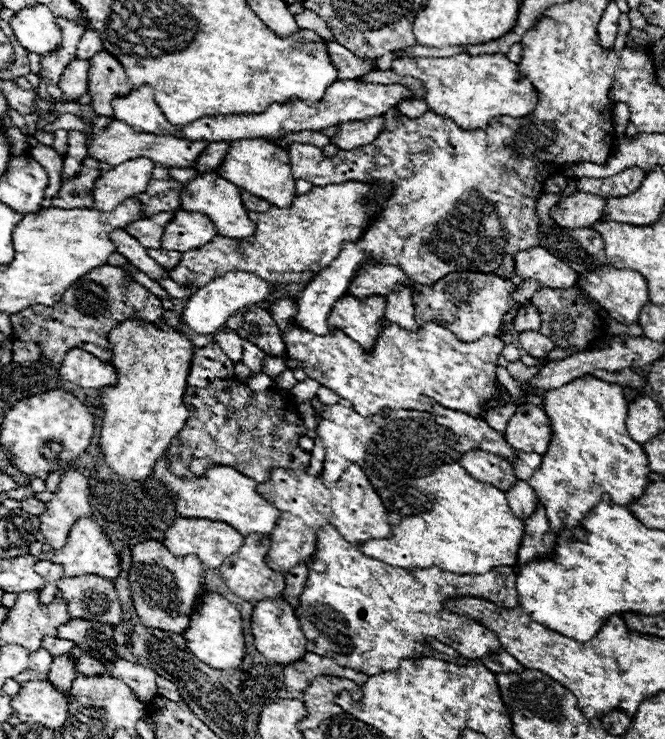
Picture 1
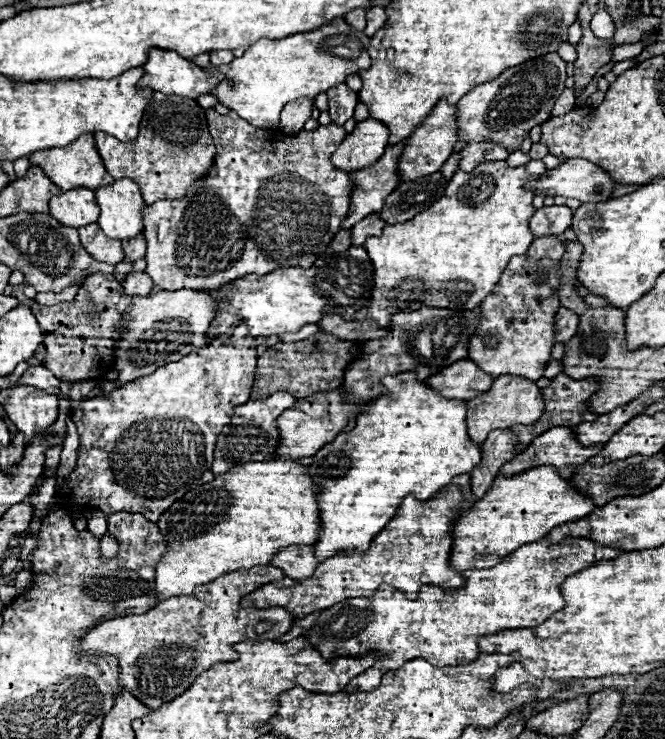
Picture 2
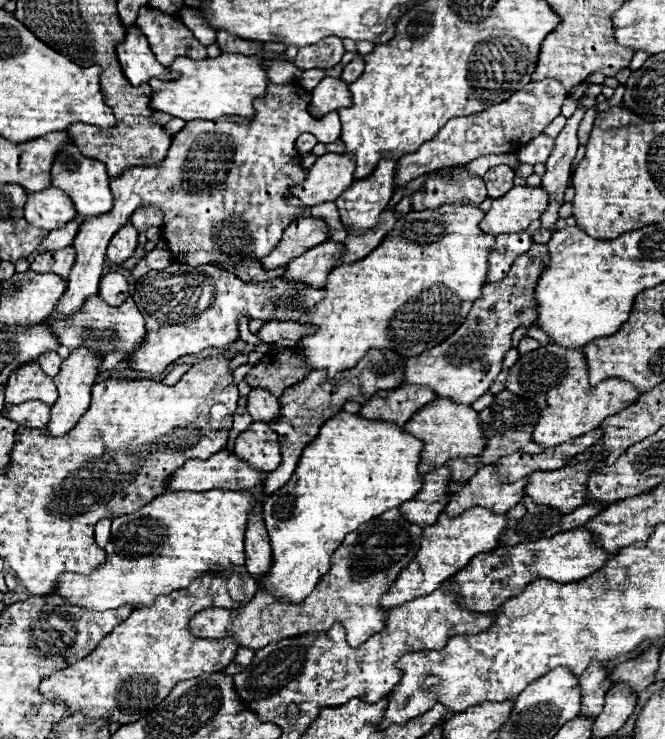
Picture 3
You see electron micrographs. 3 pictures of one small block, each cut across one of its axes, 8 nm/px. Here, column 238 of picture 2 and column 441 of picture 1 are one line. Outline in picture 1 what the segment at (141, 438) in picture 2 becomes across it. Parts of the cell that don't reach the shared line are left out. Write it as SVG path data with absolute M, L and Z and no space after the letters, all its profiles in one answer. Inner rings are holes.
M282 296L276 298L268 312L282 330L286 342L286 356L298 360L308 378L314 378L322 386L336 392L340 398L352 402L354 410L362 416L374 416L382 408L392 410L428 410L428 402L420 402L420 396L428 396L444 408L460 410L470 416L484 416L480 402L486 398L500 398L494 388L496 358L504 348L504 342L494 336L484 336L472 344L456 340L444 326L426 322L416 332L408 332L380 320L380 336L370 350L360 348L358 342L336 330L326 336L316 336L294 324L296 300Z

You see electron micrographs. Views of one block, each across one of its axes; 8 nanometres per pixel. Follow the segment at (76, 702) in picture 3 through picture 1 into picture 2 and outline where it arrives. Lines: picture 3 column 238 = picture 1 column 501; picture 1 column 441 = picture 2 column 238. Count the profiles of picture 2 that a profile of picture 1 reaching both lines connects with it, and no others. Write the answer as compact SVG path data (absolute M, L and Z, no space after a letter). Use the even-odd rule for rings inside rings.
M274 566L236 570L210 584L198 586L190 596L172 596L162 600L140 616L120 616L94 626L82 638L82 650L116 654L120 662L120 684L146 706L160 708L188 690L200 672L218 662L234 662L238 658L234 650L236 642L246 638L278 640L290 630L294 618L284 608L240 608L246 594L258 590L262 584L282 578L284 572Z

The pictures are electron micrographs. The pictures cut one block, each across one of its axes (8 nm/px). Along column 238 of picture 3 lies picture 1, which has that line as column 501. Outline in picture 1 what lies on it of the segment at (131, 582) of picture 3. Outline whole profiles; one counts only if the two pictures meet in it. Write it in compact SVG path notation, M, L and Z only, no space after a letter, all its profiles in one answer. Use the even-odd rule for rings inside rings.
M458 462L442 464L432 472L432 476L424 476L420 480L398 480L388 488L380 488L378 496L386 508L392 536L360 544L360 552L364 556L398 568L438 566L440 570L456 574L484 574L496 566L512 566L516 562L516 552L524 536L524 522L510 514L506 494L502 490L468 476Z

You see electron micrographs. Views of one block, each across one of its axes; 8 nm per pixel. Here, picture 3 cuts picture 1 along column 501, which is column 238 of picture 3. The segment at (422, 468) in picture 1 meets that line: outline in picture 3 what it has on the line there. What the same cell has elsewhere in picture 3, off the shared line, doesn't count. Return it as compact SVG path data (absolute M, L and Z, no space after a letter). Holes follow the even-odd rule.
M252 422L248 430L240 432L234 444L234 454L248 460L254 468L272 472L280 464L278 436L270 430L268 422Z

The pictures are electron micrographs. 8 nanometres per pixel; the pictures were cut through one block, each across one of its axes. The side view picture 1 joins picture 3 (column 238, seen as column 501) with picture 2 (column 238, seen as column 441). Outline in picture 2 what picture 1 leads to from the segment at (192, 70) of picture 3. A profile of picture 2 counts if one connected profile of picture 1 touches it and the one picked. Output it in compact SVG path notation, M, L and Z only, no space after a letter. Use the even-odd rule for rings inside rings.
M342 18L322 24L316 30L290 34L280 40L258 40L248 46L242 58L234 58L230 64L218 66L224 80L214 88L214 96L234 110L240 118L258 128L276 128L280 122L282 108L298 98L314 100L320 92L344 84L350 74L362 68L370 68L368 56L370 36L362 30L354 30Z

